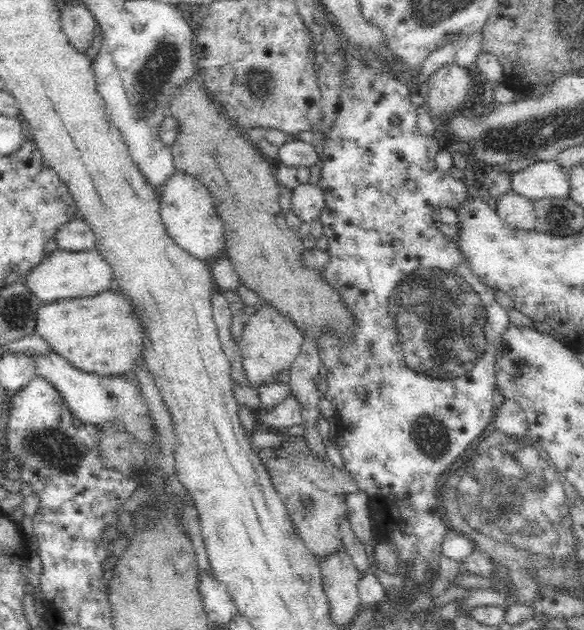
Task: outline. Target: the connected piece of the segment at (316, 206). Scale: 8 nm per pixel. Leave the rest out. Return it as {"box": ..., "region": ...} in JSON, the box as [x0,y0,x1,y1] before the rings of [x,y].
{"box":[291,183,326,222],"region":[[[301,183],[292,191],[291,209],[302,218],[302,221],[312,222],[326,207],[326,196],[320,183]]]}

